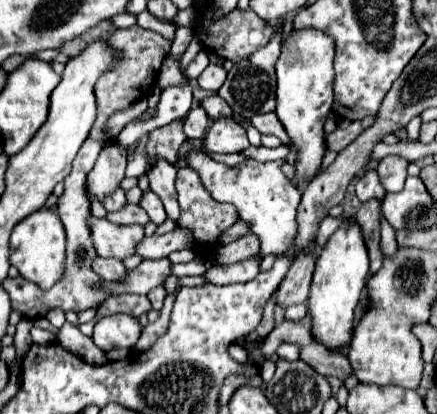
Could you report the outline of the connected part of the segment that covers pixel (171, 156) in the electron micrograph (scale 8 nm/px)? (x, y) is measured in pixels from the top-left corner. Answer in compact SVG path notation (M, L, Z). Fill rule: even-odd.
M176 120L168 126L156 128L156 132L148 134L148 142L146 142L146 154L148 154L148 166L146 170L150 170L152 162L156 158L162 158L166 162L170 162L172 166L176 166L178 162L178 150L180 146L186 142L186 134L182 130L182 120Z

